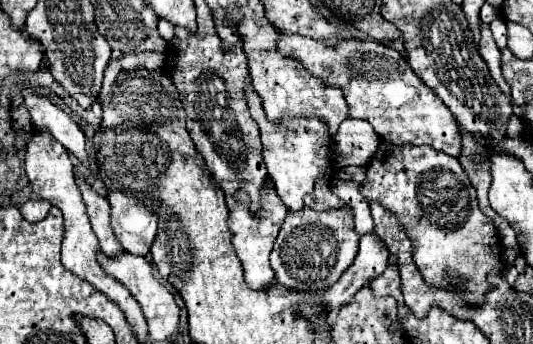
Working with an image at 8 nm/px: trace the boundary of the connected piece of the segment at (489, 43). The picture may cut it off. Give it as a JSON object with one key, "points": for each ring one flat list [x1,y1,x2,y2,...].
{"points":[[481,33,481,45,479,45,479,51,481,51,481,57,485,59,489,71,491,71,491,77,495,79,495,83,499,85,499,89,505,89,507,91,507,97,509,97,509,85,507,81,503,79,501,75,501,61,499,61,499,49,491,37,491,33]]}

